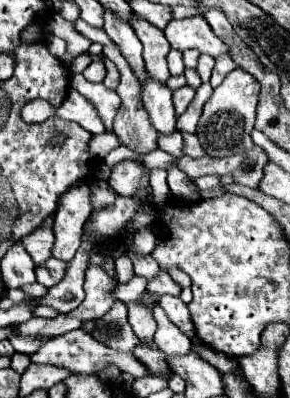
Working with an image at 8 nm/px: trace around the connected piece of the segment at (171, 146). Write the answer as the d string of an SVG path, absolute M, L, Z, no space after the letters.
M159 133L159 139L157 139L157 145L159 145L159 147L165 151L165 153L169 153L169 155L173 155L173 157L177 157L177 159L181 159L181 157L183 157L181 143L183 143L183 137L181 137L181 133L179 133L179 137L175 137L175 135L165 135L165 133Z

